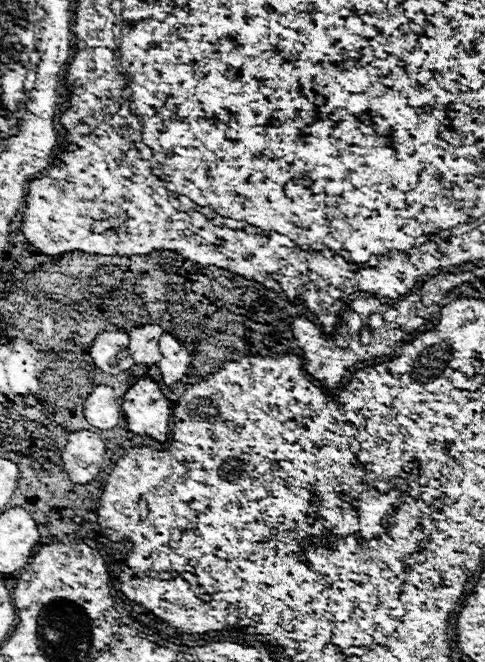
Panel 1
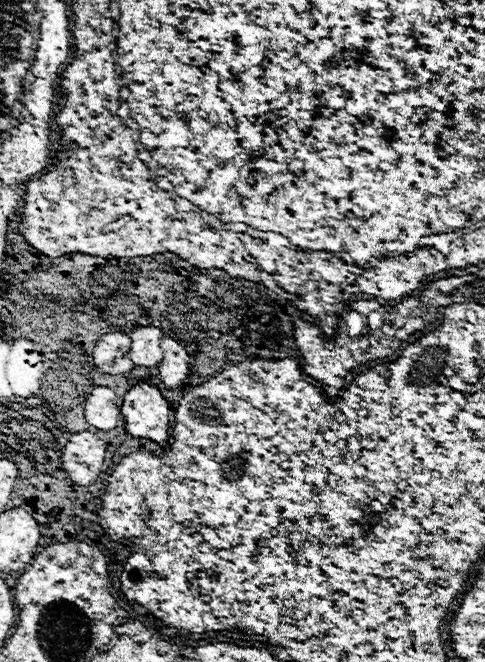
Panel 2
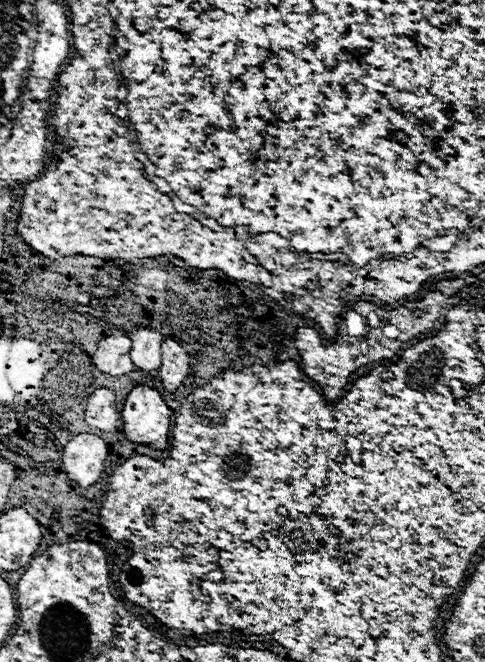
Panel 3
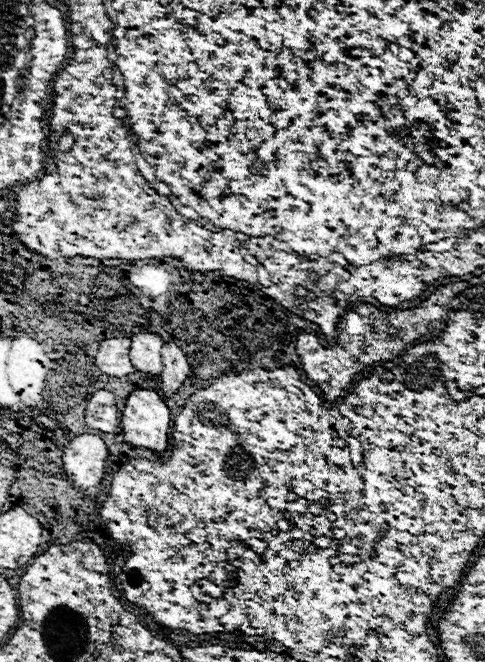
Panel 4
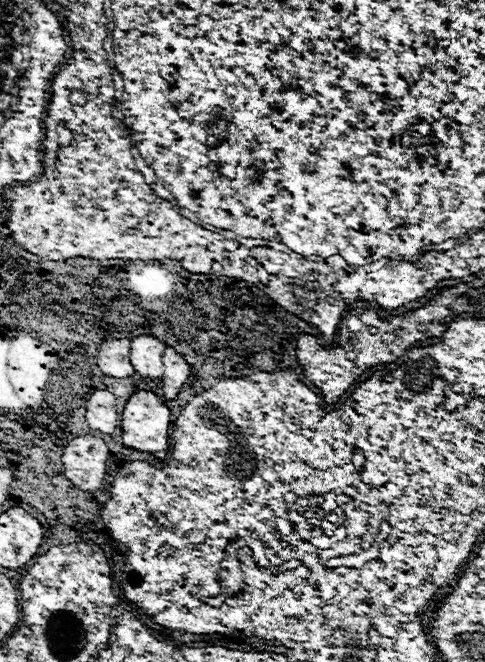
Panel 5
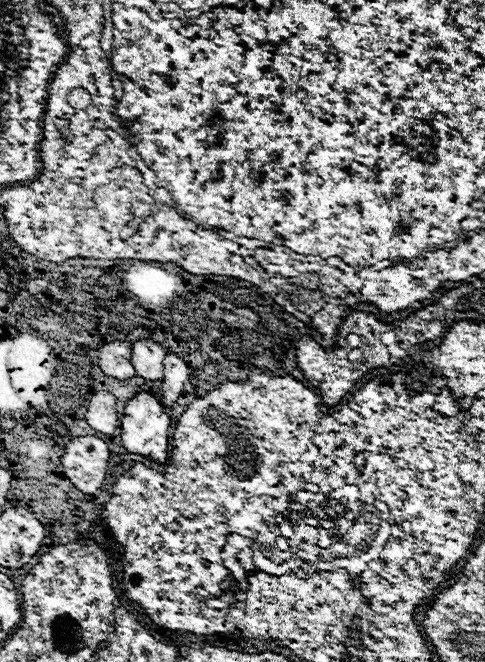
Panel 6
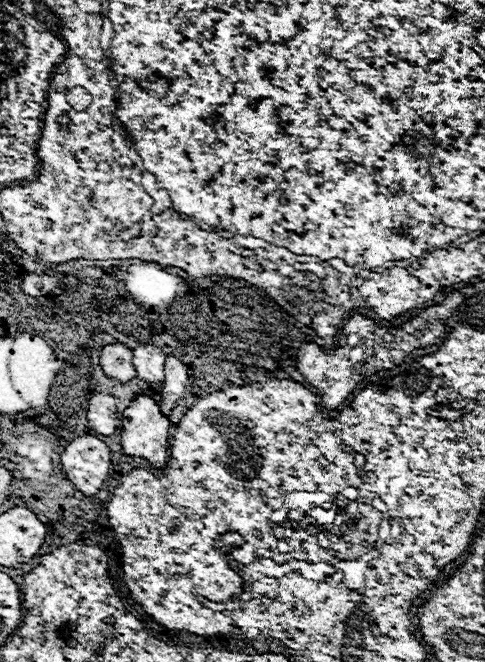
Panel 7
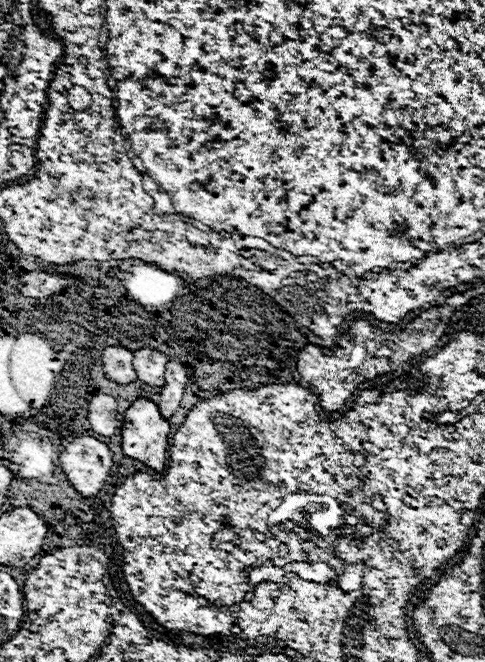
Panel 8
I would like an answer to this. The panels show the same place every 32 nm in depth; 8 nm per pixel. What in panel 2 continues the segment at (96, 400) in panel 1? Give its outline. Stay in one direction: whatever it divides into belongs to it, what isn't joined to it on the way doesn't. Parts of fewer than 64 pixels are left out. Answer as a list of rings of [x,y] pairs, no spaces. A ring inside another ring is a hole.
[[[106,386],[94,388],[94,392],[86,400],[84,416],[86,416],[86,422],[94,428],[100,428],[104,432],[114,430],[120,420],[120,408],[118,408],[116,394]]]

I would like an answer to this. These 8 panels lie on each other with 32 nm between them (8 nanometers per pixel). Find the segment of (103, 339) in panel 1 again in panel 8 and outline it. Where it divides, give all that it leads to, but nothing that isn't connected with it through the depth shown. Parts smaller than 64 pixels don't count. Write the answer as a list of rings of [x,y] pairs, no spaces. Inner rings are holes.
[[[108,346],[102,354],[102,368],[108,380],[118,384],[130,384],[136,380],[136,372],[132,368],[132,352],[120,346]]]

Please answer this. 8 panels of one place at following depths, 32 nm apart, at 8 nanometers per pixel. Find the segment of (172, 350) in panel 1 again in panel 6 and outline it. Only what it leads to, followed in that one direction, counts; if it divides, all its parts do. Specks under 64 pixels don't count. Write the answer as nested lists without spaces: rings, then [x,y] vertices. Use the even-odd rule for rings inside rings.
[[[168,352],[164,358],[164,380],[162,380],[162,406],[166,410],[182,396],[184,382],[190,378],[190,366],[176,354]]]

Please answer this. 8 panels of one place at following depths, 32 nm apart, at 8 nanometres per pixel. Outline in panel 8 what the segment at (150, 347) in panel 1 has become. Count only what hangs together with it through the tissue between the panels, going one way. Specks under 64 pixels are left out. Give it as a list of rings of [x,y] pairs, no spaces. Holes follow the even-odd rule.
[[[140,348],[134,352],[134,370],[138,374],[138,380],[152,386],[162,388],[166,384],[164,372],[166,372],[168,358],[152,348]]]

